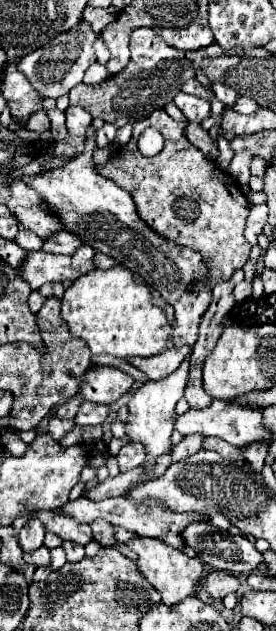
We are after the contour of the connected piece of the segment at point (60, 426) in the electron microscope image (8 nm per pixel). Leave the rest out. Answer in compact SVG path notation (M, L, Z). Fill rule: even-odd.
M54 416L48 424L48 432L55 440L60 440L74 426L76 426L74 419L60 419Z

